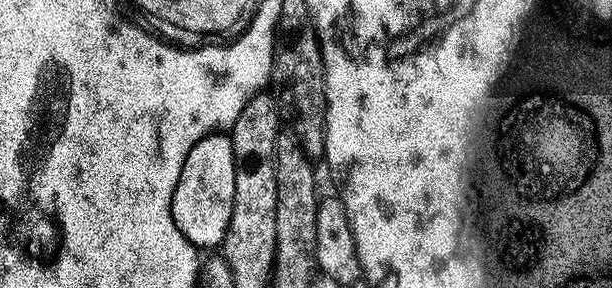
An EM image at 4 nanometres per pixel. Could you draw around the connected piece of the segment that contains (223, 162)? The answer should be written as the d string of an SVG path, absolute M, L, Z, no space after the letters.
M218 132L202 137L193 151L189 151L185 167L181 167L181 179L177 179L177 187L173 191L173 219L181 235L200 250L222 246L225 239L229 219L233 215L236 164L230 136Z

